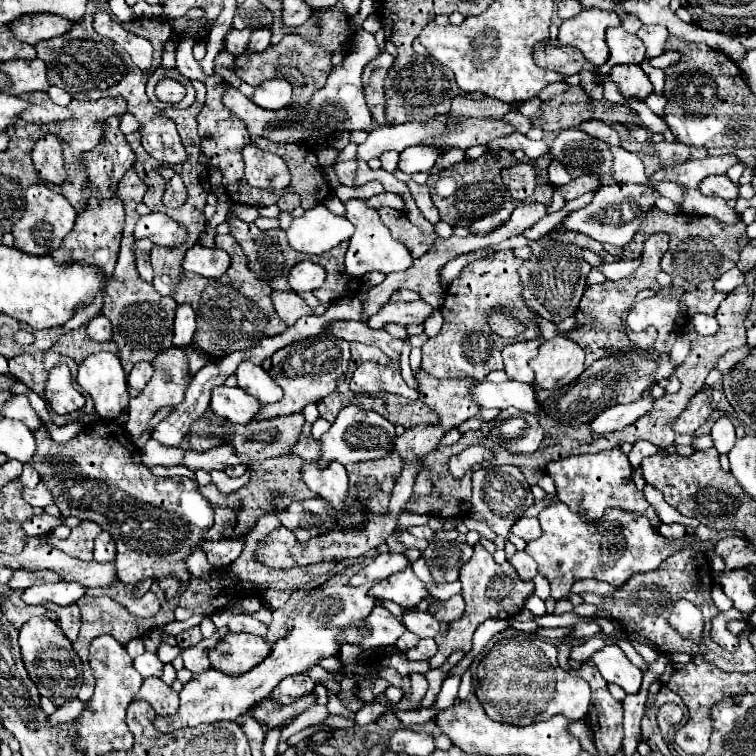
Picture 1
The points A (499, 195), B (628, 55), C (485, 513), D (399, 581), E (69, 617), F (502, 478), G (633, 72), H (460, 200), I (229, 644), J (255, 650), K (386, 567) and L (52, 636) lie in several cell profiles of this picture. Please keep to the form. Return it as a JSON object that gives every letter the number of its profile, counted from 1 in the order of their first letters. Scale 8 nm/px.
{"A":1,"B":2,"C":3,"D":4,"E":5,"F":3,"G":6,"H":1,"I":7,"J":7,"K":8,"L":9}

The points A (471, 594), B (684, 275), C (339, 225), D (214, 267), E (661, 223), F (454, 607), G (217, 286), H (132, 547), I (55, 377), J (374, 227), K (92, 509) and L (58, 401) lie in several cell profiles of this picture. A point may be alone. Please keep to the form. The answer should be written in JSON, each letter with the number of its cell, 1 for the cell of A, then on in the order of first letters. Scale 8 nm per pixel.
{"A":1,"B":2,"C":3,"D":4,"E":2,"F":5,"G":6,"H":7,"I":8,"J":9,"K":7,"L":8}

